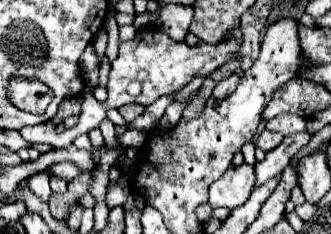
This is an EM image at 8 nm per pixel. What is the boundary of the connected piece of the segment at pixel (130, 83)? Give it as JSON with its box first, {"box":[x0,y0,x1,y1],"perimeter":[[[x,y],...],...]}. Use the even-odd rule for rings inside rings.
{"box":[20,27,242,147],"perimeter":[[[234,27],[228,31],[220,43],[210,45],[204,41],[198,41],[198,45],[190,47],[184,41],[174,41],[170,39],[162,29],[150,29],[150,31],[138,31],[136,37],[128,43],[120,43],[118,57],[112,61],[112,71],[110,71],[110,81],[108,81],[107,92],[108,98],[104,102],[96,101],[92,91],[84,93],[82,99],[82,113],[80,113],[80,123],[72,129],[66,129],[62,135],[56,135],[54,123],[42,123],[34,127],[22,127],[20,133],[28,143],[48,143],[52,147],[68,147],[72,141],[82,135],[90,133],[100,125],[100,121],[106,117],[106,113],[111,109],[119,109],[121,106],[130,103],[140,103],[140,105],[150,105],[158,97],[174,93],[182,89],[190,79],[194,77],[206,77],[224,63],[230,63],[238,57],[242,49],[242,29]],[[144,35],[152,35],[150,41],[146,43]]]}

